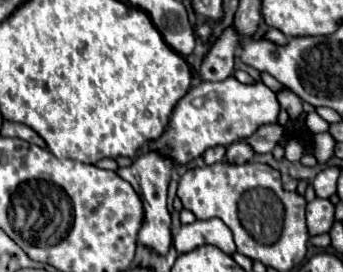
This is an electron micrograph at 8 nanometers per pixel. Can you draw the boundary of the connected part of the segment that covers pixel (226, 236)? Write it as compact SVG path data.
M205 219L191 225L181 225L179 233L173 237L173 245L177 253L189 253L201 245L215 245L227 255L235 253L233 235L221 219Z

